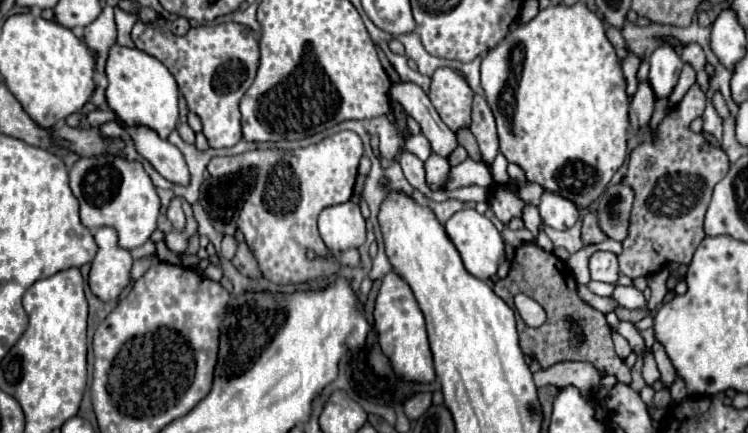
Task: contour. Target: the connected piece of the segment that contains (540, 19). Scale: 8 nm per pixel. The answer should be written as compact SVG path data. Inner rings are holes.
M579 2L573 6L565 6L565 4L557 4L557 6L549 6L545 10L541 10L533 20L519 24L515 30L511 30L495 48L491 48L481 62L481 86L485 90L485 98L495 114L495 122L497 122L497 130L499 130L499 144L501 144L501 154L509 160L519 164L521 168L525 168L527 180L529 182L537 182L541 184L545 190L549 192L557 192L569 200L573 200L581 210L589 208L595 198L603 192L603 188L607 186L607 182L611 180L611 176L617 172L617 168L625 162L627 156L627 110L629 110L629 98L625 94L625 80L623 80L623 72L621 66L617 62L615 50L611 46L611 42L605 36L605 26L601 22L601 18L591 12L587 8L587 4Z

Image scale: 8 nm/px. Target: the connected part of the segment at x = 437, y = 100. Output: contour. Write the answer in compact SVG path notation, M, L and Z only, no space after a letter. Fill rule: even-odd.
M437 68L431 76L429 98L449 130L457 132L471 126L473 90L461 72L455 68Z

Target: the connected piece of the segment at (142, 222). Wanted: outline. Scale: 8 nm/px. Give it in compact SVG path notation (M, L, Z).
M97 156L81 158L69 172L69 182L75 198L81 204L81 222L95 232L101 226L117 230L117 242L125 250L143 246L157 230L159 196L149 176L139 162L131 162L125 156Z

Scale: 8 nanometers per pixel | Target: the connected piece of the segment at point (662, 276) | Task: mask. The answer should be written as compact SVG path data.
M659 270L659 272L655 272L655 274L651 274L651 276L647 278L647 280L649 280L649 288L651 288L651 300L647 302L649 314L653 314L655 308L663 302L663 296L667 294L665 282L667 282L669 274L671 274L669 270Z

